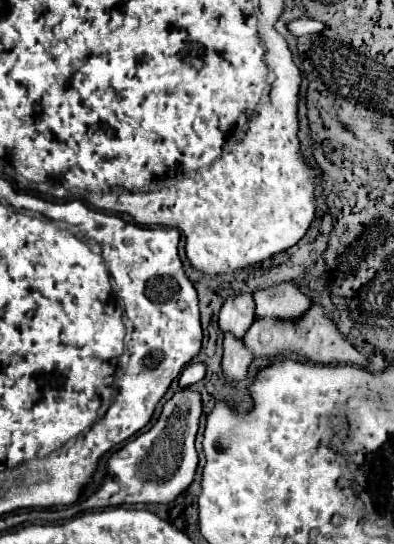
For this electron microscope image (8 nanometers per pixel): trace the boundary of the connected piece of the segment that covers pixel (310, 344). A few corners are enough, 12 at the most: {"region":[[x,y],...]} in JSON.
{"region":[[311,307],[301,319],[253,321],[255,359],[295,353],[321,365],[359,365],[353,349]]}

